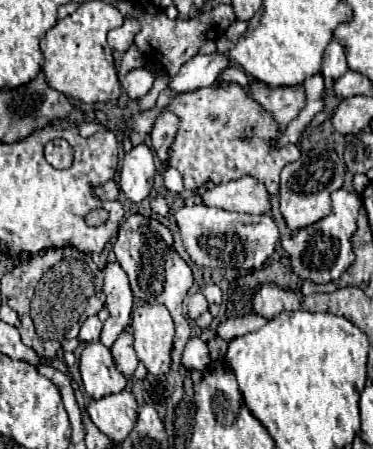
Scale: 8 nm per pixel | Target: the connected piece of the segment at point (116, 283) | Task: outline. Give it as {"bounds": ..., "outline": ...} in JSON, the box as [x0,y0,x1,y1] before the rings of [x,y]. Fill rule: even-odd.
{"bounds":[100,262,133,346],"outline":[[[108,262],[104,266],[104,294],[109,318],[103,323],[100,340],[106,346],[112,346],[116,336],[121,334],[131,321],[133,294],[126,278],[126,272],[118,262]]]}

